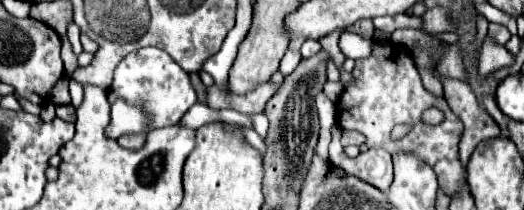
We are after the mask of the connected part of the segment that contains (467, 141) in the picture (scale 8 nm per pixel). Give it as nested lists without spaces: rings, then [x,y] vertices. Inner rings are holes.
[[[440,77],[440,81],[444,83],[444,97],[450,103],[450,109],[464,123],[464,135],[460,139],[460,161],[462,165],[466,165],[474,147],[484,139],[498,137],[500,127],[486,113],[486,109],[480,107],[470,85],[454,79],[444,79],[444,77]]]

